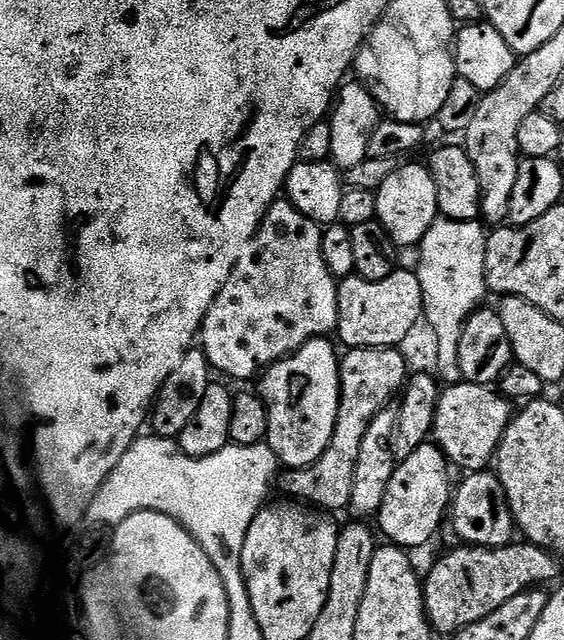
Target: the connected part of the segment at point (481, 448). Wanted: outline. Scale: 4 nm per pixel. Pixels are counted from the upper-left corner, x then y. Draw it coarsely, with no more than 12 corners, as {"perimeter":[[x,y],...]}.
{"perimeter":[[449,383],[432,436],[457,469],[483,472],[512,421],[495,387]]}

